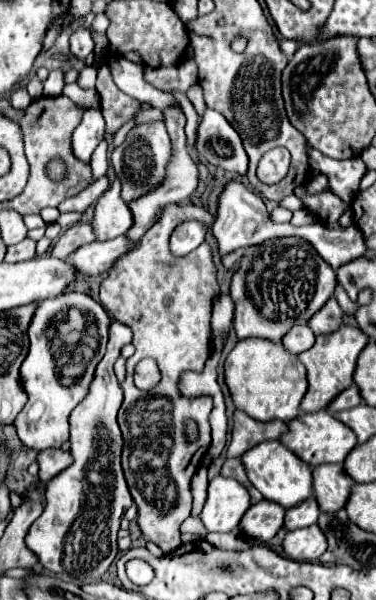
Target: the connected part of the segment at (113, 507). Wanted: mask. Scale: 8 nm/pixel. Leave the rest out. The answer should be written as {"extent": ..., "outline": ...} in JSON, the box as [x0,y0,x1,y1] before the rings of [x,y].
{"extent":[27,321,133,581],"outline":[[[118,321],[111,323],[107,353],[101,359],[99,369],[95,371],[95,379],[91,383],[89,395],[69,415],[69,423],[71,423],[71,453],[73,453],[75,461],[67,471],[59,473],[59,477],[55,477],[55,481],[47,483],[45,511],[35,521],[35,525],[31,525],[31,533],[27,533],[27,547],[37,555],[39,563],[45,569],[57,571],[57,573],[67,573],[67,575],[79,577],[83,581],[99,579],[109,569],[113,559],[117,557],[119,523],[121,523],[125,511],[133,503],[133,497],[129,493],[129,487],[127,487],[127,481],[125,481],[123,469],[121,469],[123,439],[121,439],[119,425],[117,425],[117,411],[119,411],[121,401],[123,401],[123,391],[121,391],[121,385],[119,385],[119,381],[117,381],[117,377],[113,373],[113,363],[119,357],[119,349],[131,339],[133,339],[133,335],[131,335],[131,329],[127,325],[123,325]]]}

